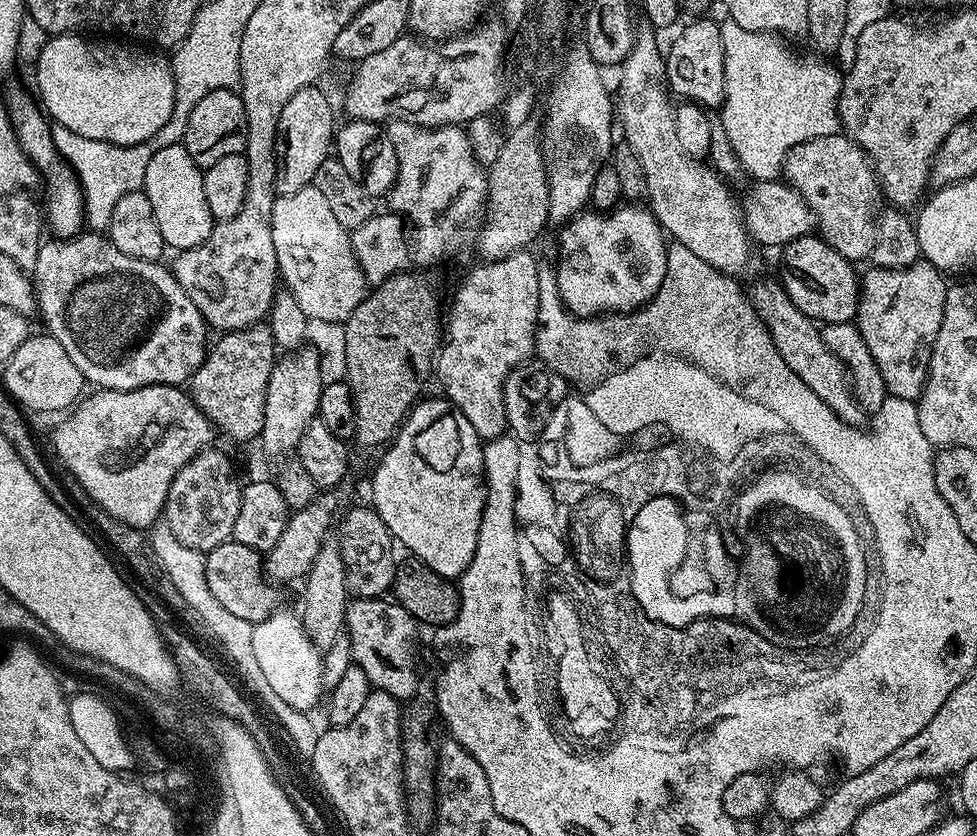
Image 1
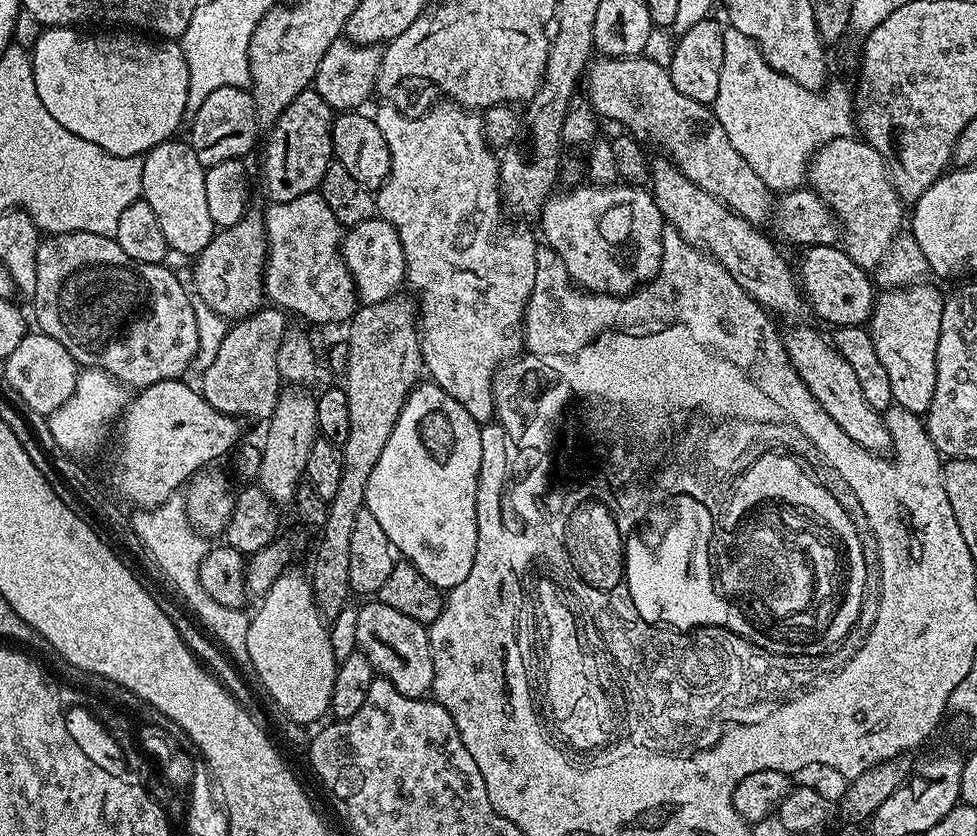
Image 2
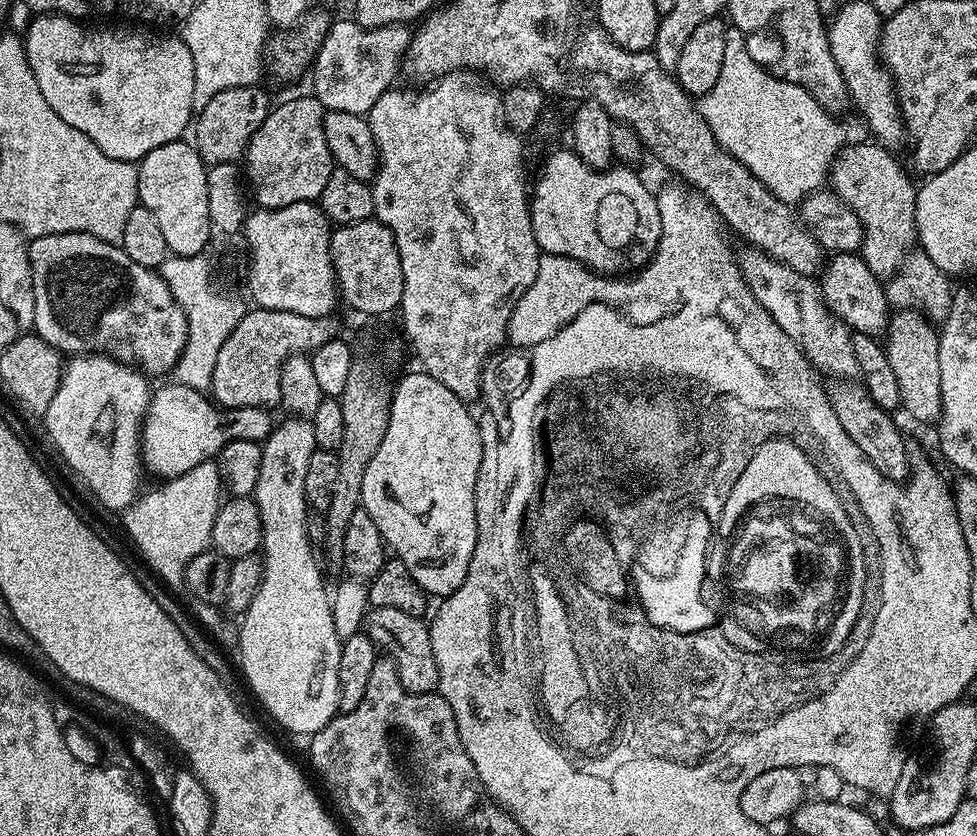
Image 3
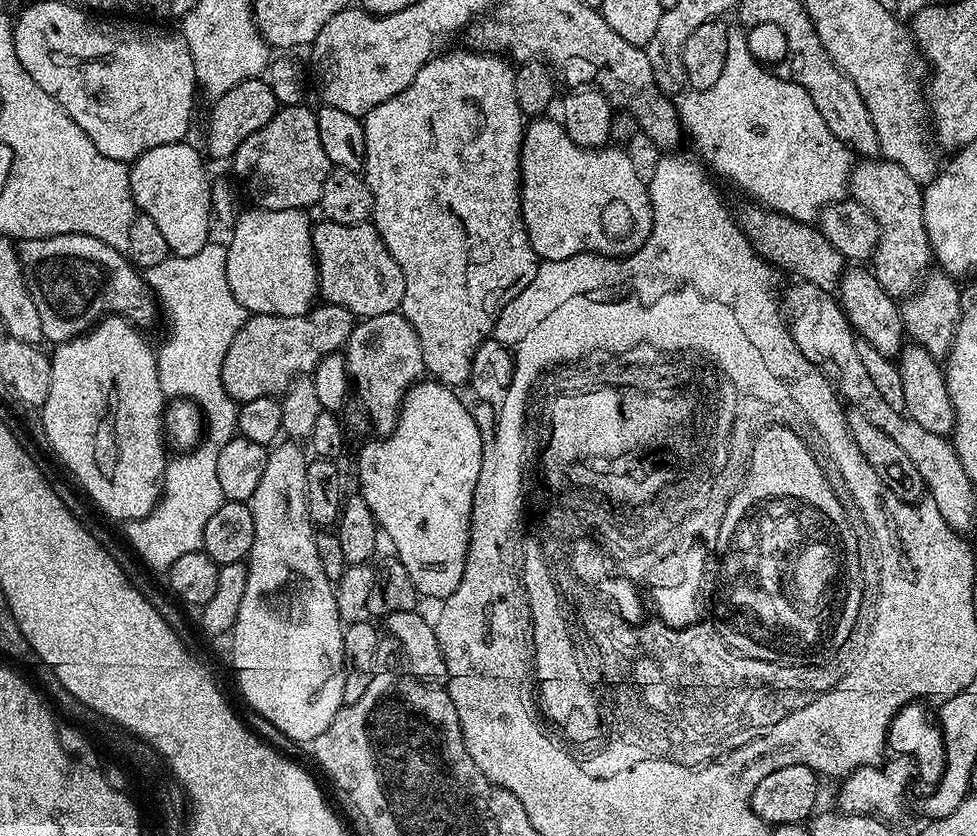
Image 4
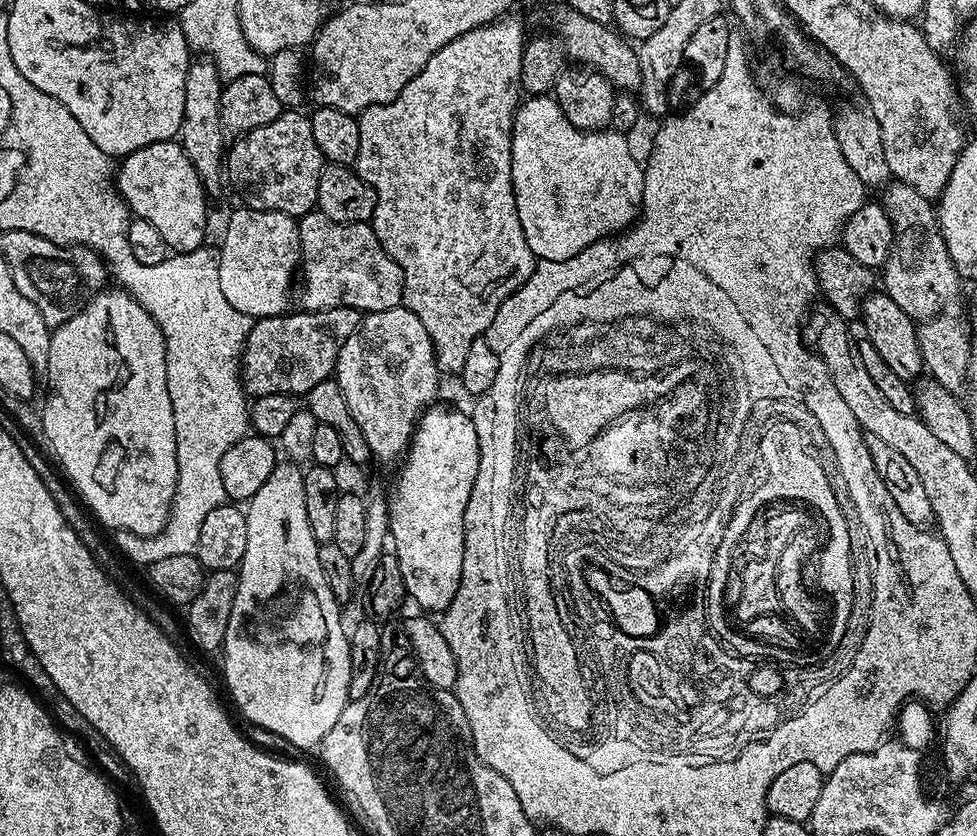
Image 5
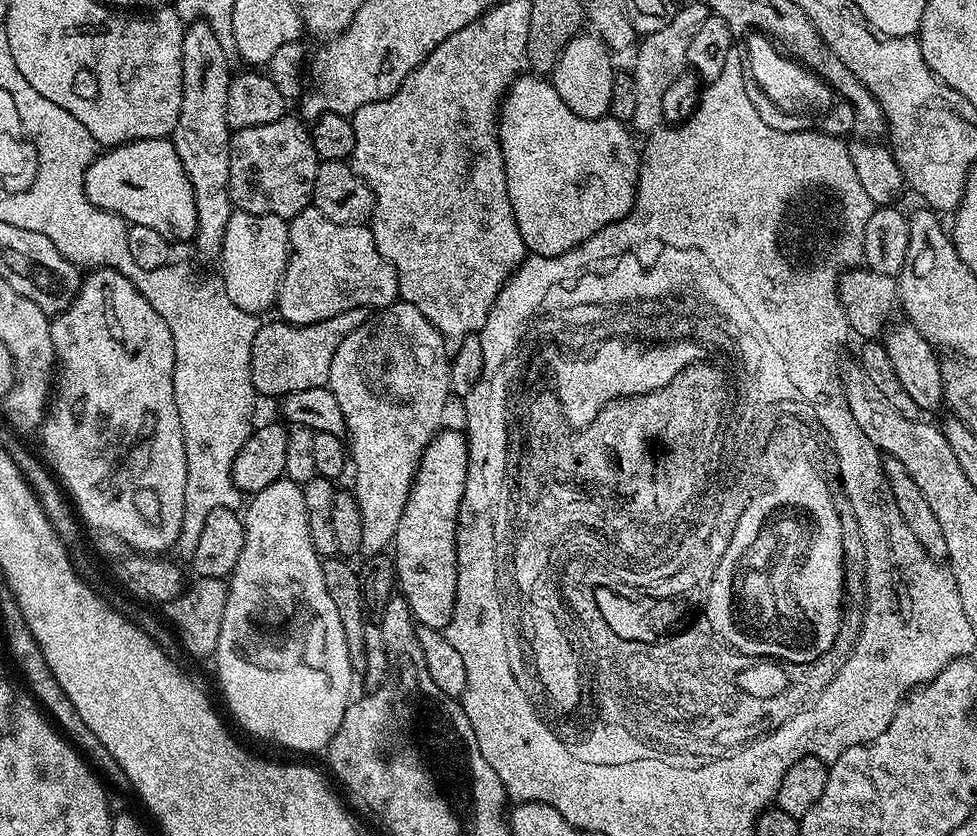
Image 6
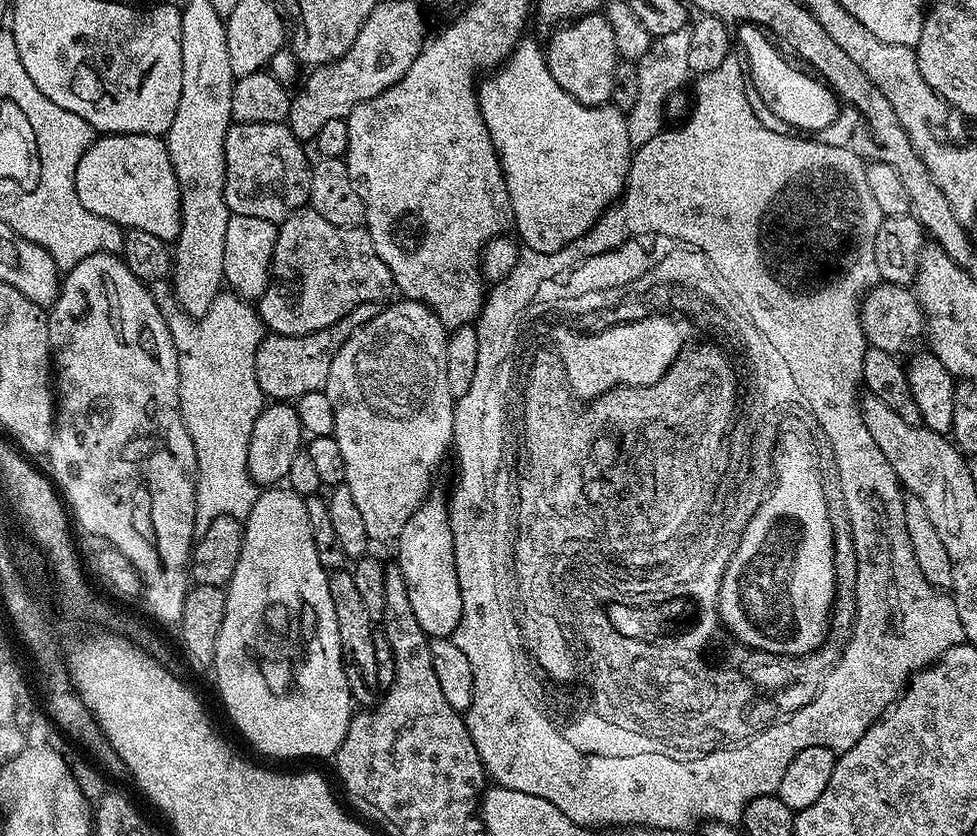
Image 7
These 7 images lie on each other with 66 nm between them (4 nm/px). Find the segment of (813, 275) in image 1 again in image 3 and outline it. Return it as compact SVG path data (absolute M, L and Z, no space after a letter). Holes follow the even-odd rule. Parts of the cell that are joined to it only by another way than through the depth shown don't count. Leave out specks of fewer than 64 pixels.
M837 252L825 263L819 277L820 293L830 311L848 325L853 332L867 336L883 337L888 330L890 305L884 293L881 277L874 275L866 266L864 257L855 252Z

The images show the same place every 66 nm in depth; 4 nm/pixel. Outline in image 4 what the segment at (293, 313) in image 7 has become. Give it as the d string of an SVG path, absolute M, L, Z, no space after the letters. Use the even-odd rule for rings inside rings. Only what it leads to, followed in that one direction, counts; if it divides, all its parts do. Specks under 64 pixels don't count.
M321 219L312 230L312 251L316 254L316 279L323 303L346 306L357 318L399 309L402 294L406 294L406 278L402 278L402 266L386 250L375 224L339 224Z

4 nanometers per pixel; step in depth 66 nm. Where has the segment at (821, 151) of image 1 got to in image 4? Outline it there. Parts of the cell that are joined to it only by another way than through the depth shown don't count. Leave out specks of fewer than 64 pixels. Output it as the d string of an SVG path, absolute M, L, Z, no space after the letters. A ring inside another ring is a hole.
M883 158L861 159L852 169L848 187L851 199L866 206L879 222L879 245L872 255L870 271L892 296L911 296L917 291L918 281L929 271L928 264L931 265L934 258L925 228L923 187L902 166Z

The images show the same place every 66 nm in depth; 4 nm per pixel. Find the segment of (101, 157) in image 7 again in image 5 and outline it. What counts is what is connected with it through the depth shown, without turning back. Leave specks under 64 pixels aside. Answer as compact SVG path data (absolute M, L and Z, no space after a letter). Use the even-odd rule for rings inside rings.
M163 140L134 150L119 161L114 183L120 197L128 203L129 213L156 227L173 253L190 254L195 248L205 247L209 197L198 170L194 170L194 162L186 158L186 150L179 142Z

